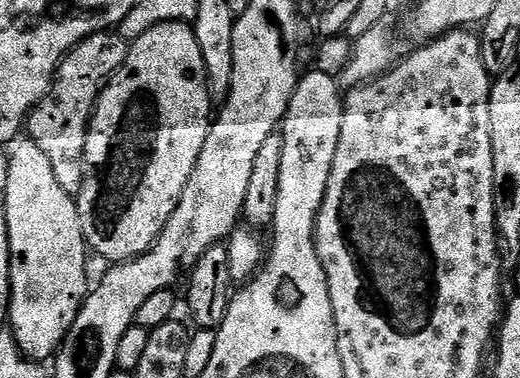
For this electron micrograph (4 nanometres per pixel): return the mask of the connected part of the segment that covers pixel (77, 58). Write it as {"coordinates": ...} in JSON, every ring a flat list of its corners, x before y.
{"coordinates":[[113,30,95,32,87,39,77,44,66,54,65,59,57,68,57,74,53,77,53,87,40,102,37,107,29,113,27,121,27,136,47,154,51,161,51,167,55,169,55,179,59,181,59,186,67,190,67,194,76,198,85,185,85,151,87,150,87,130,93,117,93,111,97,105,97,99,101,97,101,91,108,84,109,80,125,64,125,59,129,53,130,41,125,40]]}

